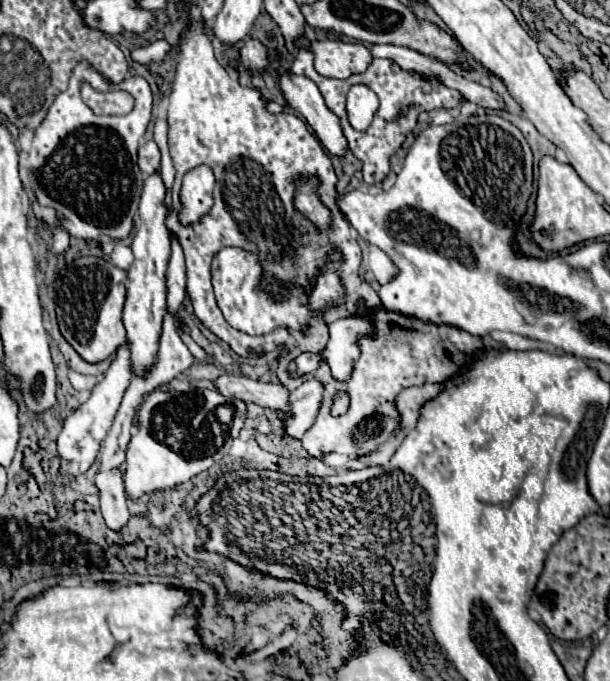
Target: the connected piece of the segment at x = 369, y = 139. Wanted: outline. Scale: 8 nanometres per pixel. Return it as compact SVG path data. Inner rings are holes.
M299 50L299 54L295 56L295 62L291 66L291 72L295 75L307 76L317 84L327 108L339 118L339 122L343 126L343 134L345 134L347 144L349 144L349 150L353 152L355 158L359 158L363 162L363 180L367 184L377 184L389 174L389 158L401 148L407 134L413 132L413 128L417 126L417 116L421 112L435 110L435 108L455 108L461 104L461 94L457 90L451 90L445 84L435 82L435 80L421 80L419 76L413 76L413 72L405 72L395 62L387 62L387 60L373 62L365 74L355 74L347 80L333 80L333 78L323 78L315 72L311 52ZM353 84L369 86L381 102L371 126L365 132L353 130L351 124L347 122L345 96Z

